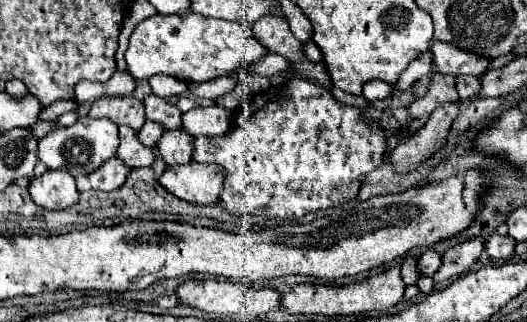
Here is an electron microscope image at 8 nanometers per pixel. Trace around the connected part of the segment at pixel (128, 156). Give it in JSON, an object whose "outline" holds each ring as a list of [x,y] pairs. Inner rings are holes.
{"outline":[[[119,127],[119,151],[117,157],[123,159],[129,167],[149,167],[155,161],[155,153],[151,147],[145,147],[143,143],[139,143],[139,137],[135,133],[135,129],[131,127]]]}

